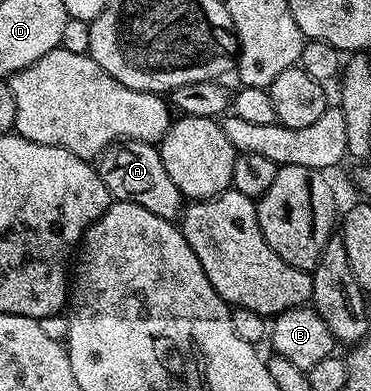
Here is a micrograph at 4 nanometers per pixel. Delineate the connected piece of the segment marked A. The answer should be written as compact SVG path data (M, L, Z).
M140 140L115 142L97 159L96 169L104 180L111 199L120 202L135 202L140 204L140 208L148 208L148 212L152 212L169 222L177 223L181 219L184 209L184 196L180 192L180 188L176 188L176 184L172 184L172 179L168 177L168 172L164 169L164 160L155 143L141 142Z

